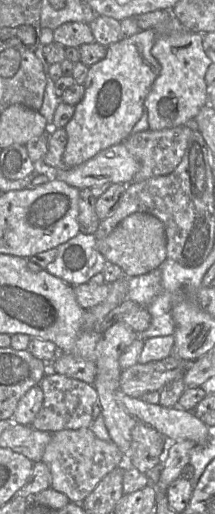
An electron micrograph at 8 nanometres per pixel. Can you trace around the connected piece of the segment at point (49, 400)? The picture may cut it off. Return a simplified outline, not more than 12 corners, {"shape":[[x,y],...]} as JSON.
{"shape":[[48,370],[33,429],[90,426],[93,385]]}

